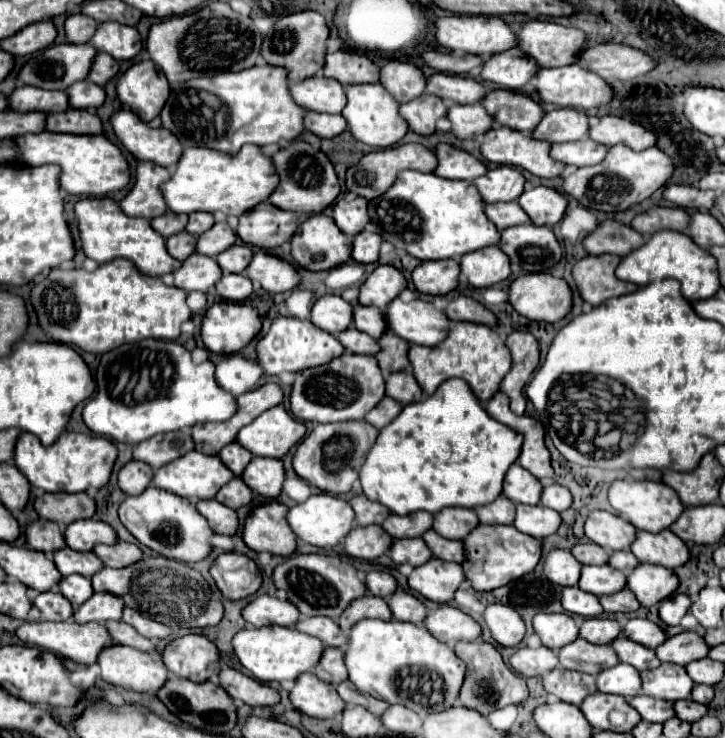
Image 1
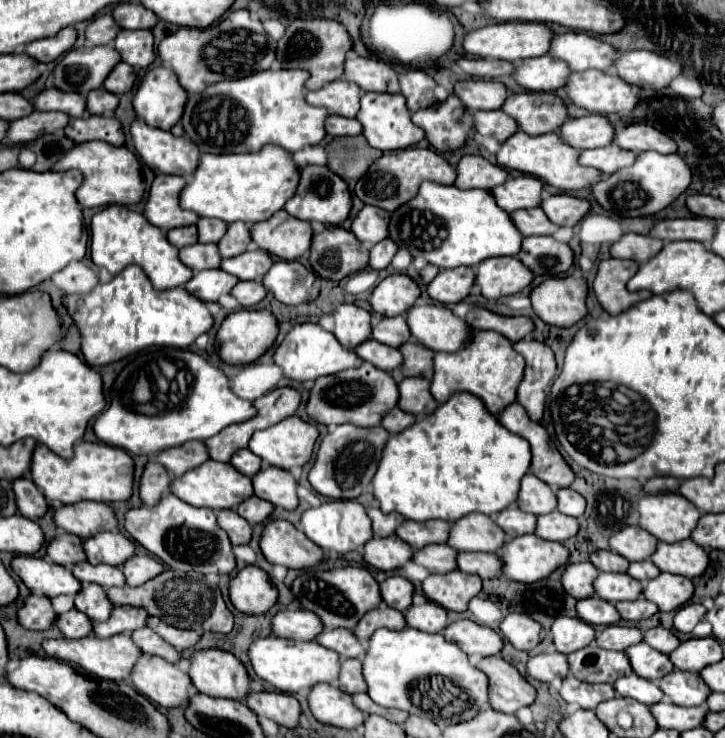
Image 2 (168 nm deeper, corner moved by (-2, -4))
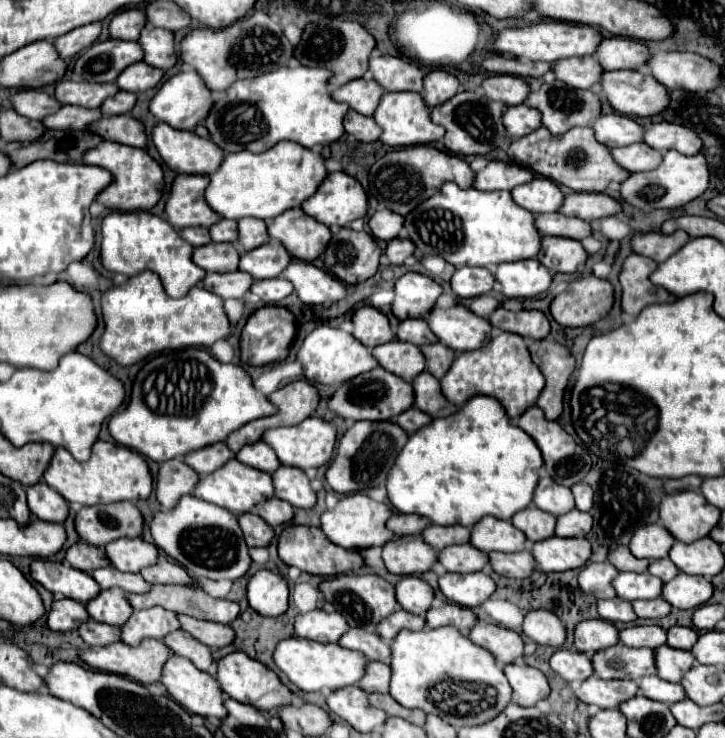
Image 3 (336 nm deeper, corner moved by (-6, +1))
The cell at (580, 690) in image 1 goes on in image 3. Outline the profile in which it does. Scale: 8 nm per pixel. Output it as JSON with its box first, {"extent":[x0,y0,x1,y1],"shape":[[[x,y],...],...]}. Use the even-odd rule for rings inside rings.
{"extent":[574,675,638,709],"shape":[[[594,675],[582,681],[578,687],[574,687],[574,695],[580,701],[584,701],[586,705],[596,705],[600,709],[608,709],[608,707],[616,709],[620,701],[634,697],[636,691],[638,691],[636,681],[628,681],[628,679],[604,681]]]}

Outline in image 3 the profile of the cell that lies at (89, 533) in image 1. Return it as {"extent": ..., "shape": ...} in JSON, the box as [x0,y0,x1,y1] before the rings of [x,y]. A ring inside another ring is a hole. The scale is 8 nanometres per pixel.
{"extent":[106,537,158,573],"shape":[[[140,537],[136,539],[116,539],[112,543],[108,543],[106,547],[106,555],[112,561],[112,565],[120,571],[128,571],[128,573],[138,573],[138,569],[142,565],[152,565],[156,563],[158,557],[158,549],[152,543],[142,541]]]}

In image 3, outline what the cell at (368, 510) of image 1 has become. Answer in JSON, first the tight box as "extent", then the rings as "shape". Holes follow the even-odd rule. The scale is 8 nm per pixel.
{"extent":[386,513,430,537],"shape":[[[394,513],[386,521],[386,527],[398,537],[402,537],[402,535],[420,535],[420,529],[424,529],[426,525],[430,525],[430,521],[420,517],[420,515],[402,515],[402,513]]]}

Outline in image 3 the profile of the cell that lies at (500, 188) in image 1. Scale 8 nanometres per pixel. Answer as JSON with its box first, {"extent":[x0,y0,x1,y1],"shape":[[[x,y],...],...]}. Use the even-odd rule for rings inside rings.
{"extent":[510,177,562,213],"shape":[[[534,177],[532,181],[518,185],[510,191],[516,205],[532,211],[532,213],[552,213],[562,205],[562,191],[558,185],[546,177]]]}

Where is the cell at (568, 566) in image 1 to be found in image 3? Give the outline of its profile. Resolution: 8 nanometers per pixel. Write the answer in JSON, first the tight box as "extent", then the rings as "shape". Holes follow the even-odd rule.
{"extent":[578,561,618,599],"shape":[[[608,561],[588,563],[586,567],[582,567],[578,575],[578,583],[586,595],[594,595],[596,599],[610,599],[616,595],[610,585],[612,577],[616,575],[618,575],[618,569]]]}

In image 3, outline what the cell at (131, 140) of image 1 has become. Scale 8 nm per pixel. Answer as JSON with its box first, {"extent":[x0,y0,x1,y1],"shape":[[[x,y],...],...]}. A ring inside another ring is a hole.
{"extent":[152,123,224,175],"shape":[[[158,123],[152,129],[152,141],[164,163],[176,173],[210,175],[224,153],[212,145],[212,141],[198,137],[192,131],[172,129],[166,123]]]}

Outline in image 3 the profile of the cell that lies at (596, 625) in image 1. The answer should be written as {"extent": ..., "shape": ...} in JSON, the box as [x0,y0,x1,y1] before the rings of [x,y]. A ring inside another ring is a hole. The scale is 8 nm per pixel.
{"extent":[620,625,666,647],"shape":[[[632,625],[620,631],[620,643],[628,647],[660,647],[666,643],[666,631],[658,625]]]}

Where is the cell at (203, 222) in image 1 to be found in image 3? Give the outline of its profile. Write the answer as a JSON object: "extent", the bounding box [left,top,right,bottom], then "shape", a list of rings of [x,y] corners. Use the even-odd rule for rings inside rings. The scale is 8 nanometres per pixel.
{"extent":[210,219,238,243],"shape":[[[222,219],[210,227],[210,237],[214,243],[224,243],[224,241],[234,243],[236,233],[238,233],[238,225],[236,221],[230,221],[230,219]]]}

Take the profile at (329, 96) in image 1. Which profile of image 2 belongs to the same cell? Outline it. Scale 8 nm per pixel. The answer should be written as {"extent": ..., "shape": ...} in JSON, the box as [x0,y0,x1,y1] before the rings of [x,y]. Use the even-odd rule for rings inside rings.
{"extent":[306,80,362,118],"shape":[[[336,80],[316,92],[308,92],[306,102],[312,106],[322,106],[338,116],[356,118],[360,110],[360,96],[362,96],[360,86],[346,80]]]}

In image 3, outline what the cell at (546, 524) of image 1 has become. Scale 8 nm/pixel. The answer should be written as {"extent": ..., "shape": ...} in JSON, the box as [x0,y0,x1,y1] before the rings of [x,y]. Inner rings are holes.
{"extent":[556,509,592,537],"shape":[[[572,509],[556,519],[556,535],[560,537],[584,537],[592,529],[592,515]]]}

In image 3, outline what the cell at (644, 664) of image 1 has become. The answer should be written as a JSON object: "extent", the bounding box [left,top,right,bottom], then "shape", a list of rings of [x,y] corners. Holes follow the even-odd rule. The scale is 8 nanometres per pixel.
{"extent":[654,645,694,683],"shape":[[[668,645],[656,647],[654,659],[656,659],[656,675],[672,683],[680,683],[680,677],[694,665],[694,657],[690,651],[674,649]]]}

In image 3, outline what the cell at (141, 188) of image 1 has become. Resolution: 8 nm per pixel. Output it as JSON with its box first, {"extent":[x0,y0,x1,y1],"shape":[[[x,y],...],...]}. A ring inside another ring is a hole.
{"extent":[164,175,220,229],"shape":[[[178,175],[172,183],[170,197],[164,205],[164,211],[168,215],[168,223],[176,229],[182,227],[210,227],[216,221],[220,221],[218,213],[212,213],[208,205],[204,205],[204,197],[200,197],[200,191],[204,191],[204,185],[208,185],[206,175]]]}

